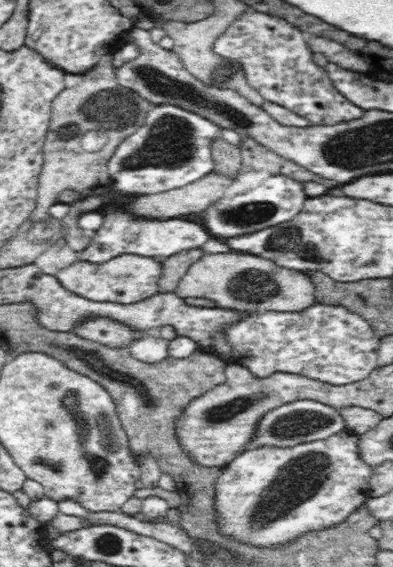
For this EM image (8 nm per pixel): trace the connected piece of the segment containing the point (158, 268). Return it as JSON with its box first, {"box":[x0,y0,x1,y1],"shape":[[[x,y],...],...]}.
{"box":[54,255,162,305],"shape":[[[120,255],[104,263],[90,263],[90,261],[74,261],[54,273],[54,277],[64,285],[70,293],[86,297],[98,303],[120,303],[132,305],[140,303],[158,293],[158,281],[162,277],[162,263],[152,257],[140,255]]]}

